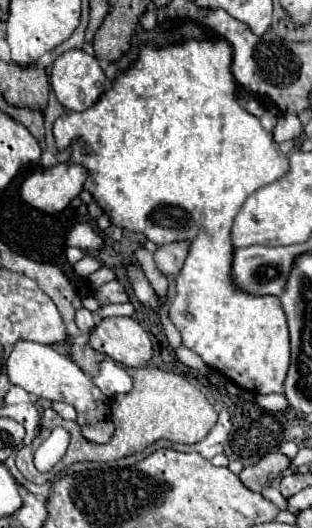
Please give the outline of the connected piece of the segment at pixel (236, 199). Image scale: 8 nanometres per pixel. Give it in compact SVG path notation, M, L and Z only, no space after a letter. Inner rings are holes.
M213 37L183 39L181 43L167 45L167 47L157 47L157 45L151 45L151 43L141 43L139 57L123 73L119 73L115 77L111 89L107 89L95 101L95 105L91 105L89 109L85 109L81 113L79 111L65 111L55 121L53 135L55 135L55 145L57 145L59 151L71 149L71 157L69 157L67 163L81 165L81 167L87 169L89 177L87 177L83 189L87 189L93 195L93 201L111 219L111 225L117 225L121 229L129 229L129 231L135 231L135 233L143 233L149 241L153 241L159 247L165 245L165 243L177 241L177 239L189 239L191 241L185 265L181 267L181 271L175 277L175 281L177 281L177 297L171 303L171 311L169 311L169 317L171 317L173 325L181 331L183 345L187 349L195 351L211 369L219 369L219 373L223 373L229 381L239 385L243 391L249 391L249 393L283 393L285 373L289 369L289 331L287 331L287 321L283 317L283 309L281 309L279 297L273 297L273 295L263 295L263 297L257 295L257 297L253 297L253 295L241 293L231 283L229 269L231 269L233 245L231 245L231 239L229 239L229 231L231 231L231 225L233 225L233 217L239 213L239 209L243 207L245 199L253 191L257 191L259 187L265 187L265 185L277 181L281 175L285 175L287 169L289 169L289 163L287 163L287 157L277 151L271 135L263 129L261 121L239 105L237 83L235 83L233 73L231 73L231 45L225 39L213 39ZM185 311L189 311L193 315L191 321L185 317Z

